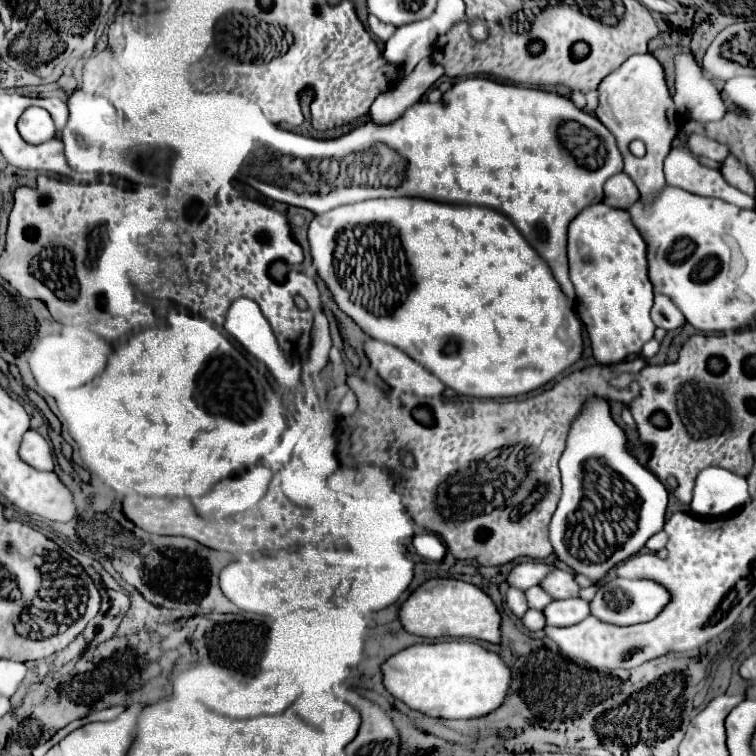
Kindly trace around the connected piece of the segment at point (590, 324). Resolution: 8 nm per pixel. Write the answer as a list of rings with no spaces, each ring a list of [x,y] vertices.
[[[603,202],[599,204],[591,204],[587,206],[585,210],[581,210],[569,224],[569,246],[567,246],[567,254],[569,254],[569,276],[571,276],[571,282],[575,286],[575,294],[577,294],[577,316],[581,318],[587,334],[589,334],[589,340],[591,340],[591,348],[593,348],[593,356],[599,364],[615,364],[615,362],[621,362],[625,360],[627,356],[631,354],[639,354],[643,344],[647,340],[653,338],[653,332],[655,332],[655,324],[651,322],[651,308],[653,308],[653,290],[651,290],[651,282],[649,282],[649,276],[647,276],[647,258],[645,258],[645,252],[647,252],[647,246],[645,246],[645,240],[639,236],[639,232],[635,230],[635,226],[631,224],[631,218],[629,218],[629,212],[627,210],[617,210],[617,208],[611,208]]]

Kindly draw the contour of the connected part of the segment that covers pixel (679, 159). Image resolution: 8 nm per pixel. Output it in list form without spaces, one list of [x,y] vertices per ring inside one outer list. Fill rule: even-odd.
[[[681,138],[681,146],[673,148],[665,160],[665,178],[667,184],[679,186],[691,194],[719,198],[723,202],[735,204],[737,208],[755,208],[755,198],[743,194],[725,182],[719,170],[711,170],[693,160],[691,150],[687,148],[685,138]]]

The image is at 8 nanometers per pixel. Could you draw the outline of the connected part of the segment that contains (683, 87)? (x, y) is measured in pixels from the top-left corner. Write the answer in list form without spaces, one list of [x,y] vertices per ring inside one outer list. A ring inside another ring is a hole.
[[[675,54],[675,93],[673,101],[680,114],[691,114],[697,122],[717,122],[727,114],[727,104],[723,102],[715,84],[705,78],[693,54]]]

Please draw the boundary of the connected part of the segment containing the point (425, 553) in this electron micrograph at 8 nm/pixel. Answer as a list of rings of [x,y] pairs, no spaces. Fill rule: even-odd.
[[[421,532],[413,538],[413,546],[417,550],[417,554],[429,562],[441,562],[445,558],[445,546],[441,544],[441,540],[431,534],[431,532]]]

